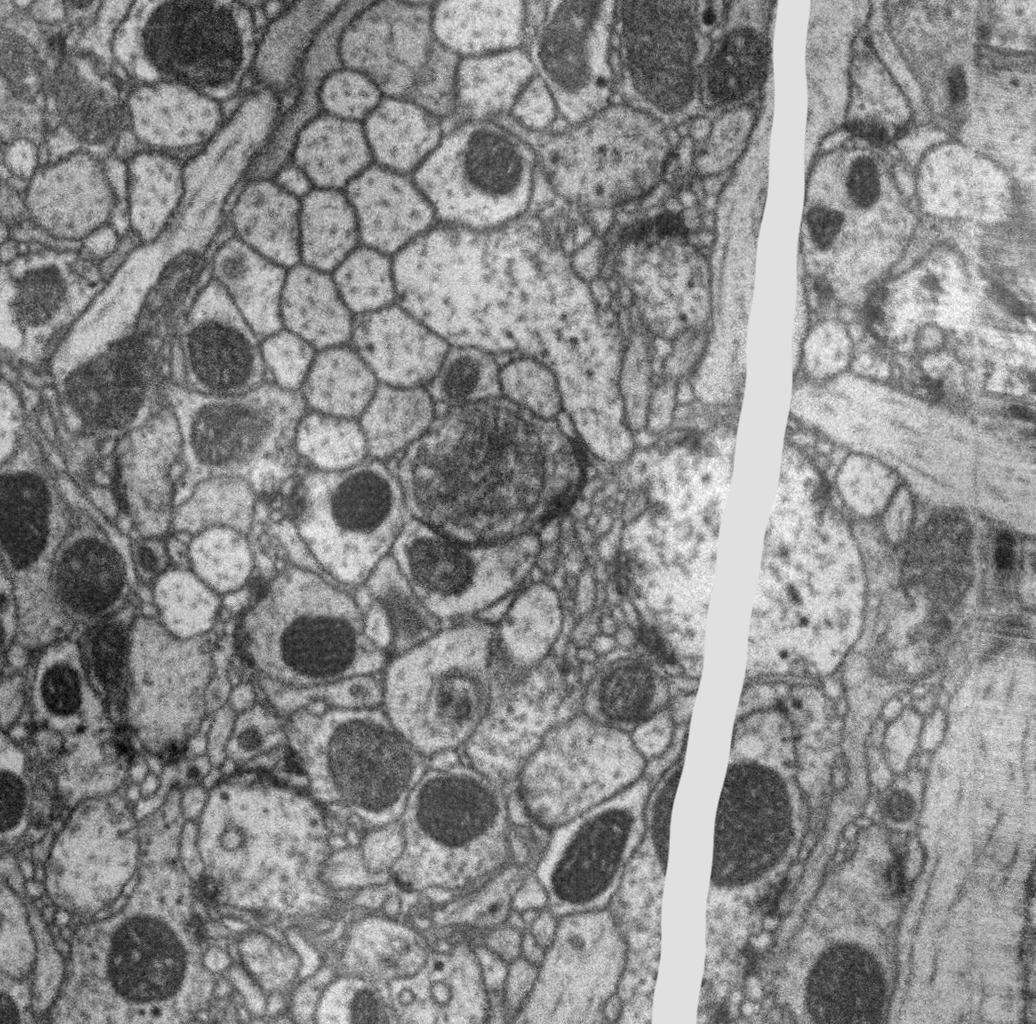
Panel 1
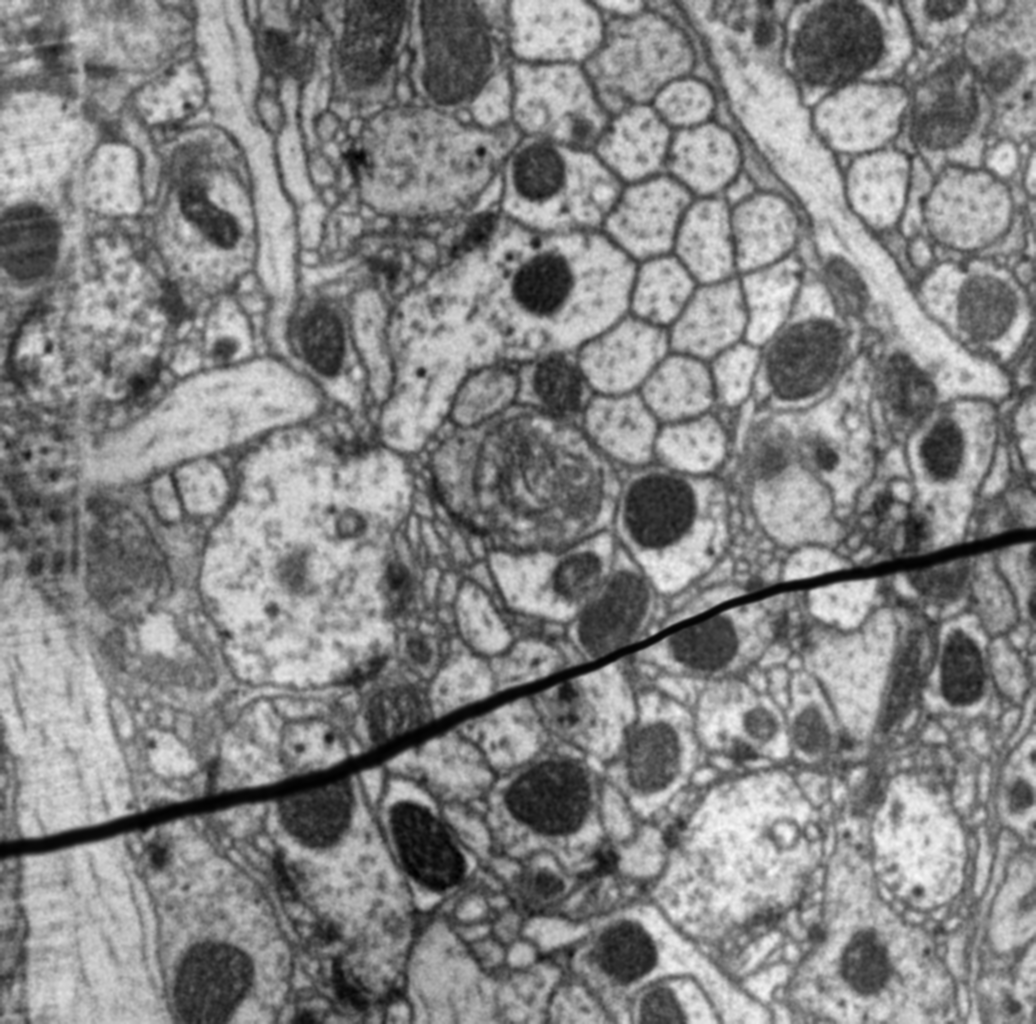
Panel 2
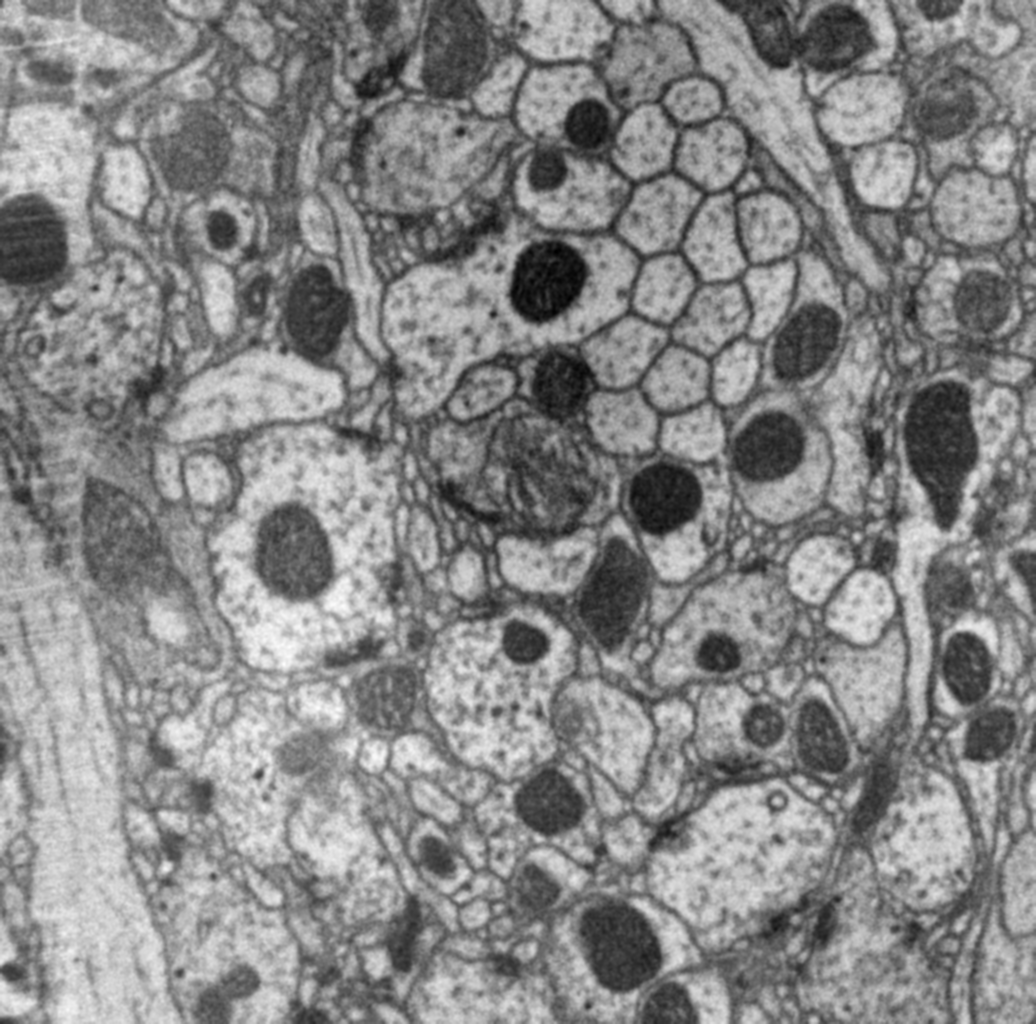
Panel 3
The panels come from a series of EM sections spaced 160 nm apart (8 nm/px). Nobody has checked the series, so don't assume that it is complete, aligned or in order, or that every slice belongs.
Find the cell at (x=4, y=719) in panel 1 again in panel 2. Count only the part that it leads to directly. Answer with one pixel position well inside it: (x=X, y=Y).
(x=1011, y=675)

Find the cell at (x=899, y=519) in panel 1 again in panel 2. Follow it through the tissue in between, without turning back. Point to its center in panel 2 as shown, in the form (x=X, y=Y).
(x=163, y=496)

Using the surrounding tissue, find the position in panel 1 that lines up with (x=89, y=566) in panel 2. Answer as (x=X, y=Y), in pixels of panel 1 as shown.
(x=968, y=561)

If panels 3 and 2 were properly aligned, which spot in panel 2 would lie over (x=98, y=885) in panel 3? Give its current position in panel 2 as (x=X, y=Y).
(x=92, y=865)

